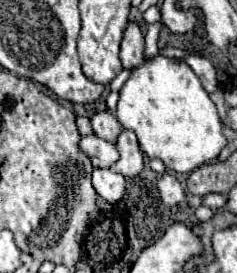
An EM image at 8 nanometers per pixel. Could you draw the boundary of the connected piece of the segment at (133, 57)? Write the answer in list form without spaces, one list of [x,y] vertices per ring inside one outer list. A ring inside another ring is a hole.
[[[128,24],[122,46],[120,46],[120,60],[122,66],[132,70],[144,62],[144,34],[136,24]]]

